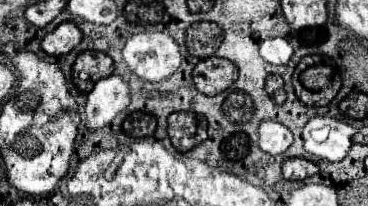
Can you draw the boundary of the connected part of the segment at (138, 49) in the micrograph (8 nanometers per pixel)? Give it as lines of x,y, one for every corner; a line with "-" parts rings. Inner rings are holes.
162,32
130,36
122,56
130,70
148,82
160,82
172,76
182,62
178,42

